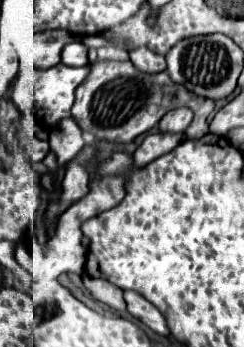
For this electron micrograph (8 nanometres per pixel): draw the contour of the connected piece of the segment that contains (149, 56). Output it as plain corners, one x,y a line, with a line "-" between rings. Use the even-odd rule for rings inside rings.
136,47
130,51
130,61
134,63
136,69
142,69
144,73
158,73
166,69
166,59
164,55
158,55
156,51
148,47

